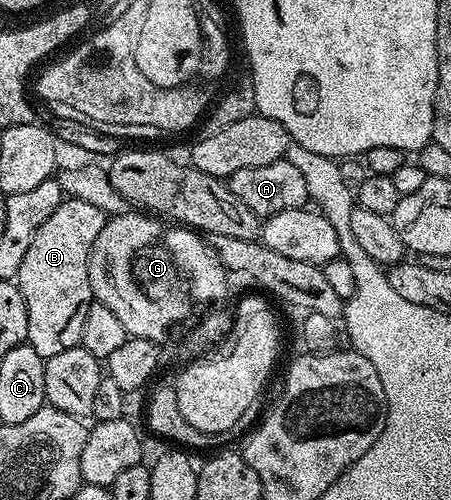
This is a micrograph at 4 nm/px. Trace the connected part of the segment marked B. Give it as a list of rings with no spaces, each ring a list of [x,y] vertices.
[[[63,199],[44,226],[36,230],[24,254],[24,262],[20,262],[16,283],[20,294],[24,294],[24,306],[28,306],[28,343],[43,360],[82,343],[84,318],[88,318],[94,300],[88,274],[90,254],[96,234],[104,230],[107,219],[105,212],[89,202]]]

